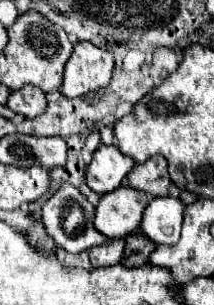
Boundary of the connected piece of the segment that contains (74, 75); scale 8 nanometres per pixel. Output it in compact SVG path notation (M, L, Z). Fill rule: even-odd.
M78 42L72 50L70 60L66 62L64 84L60 92L66 98L78 98L88 92L96 92L110 84L112 72L114 72L112 54L90 42Z

